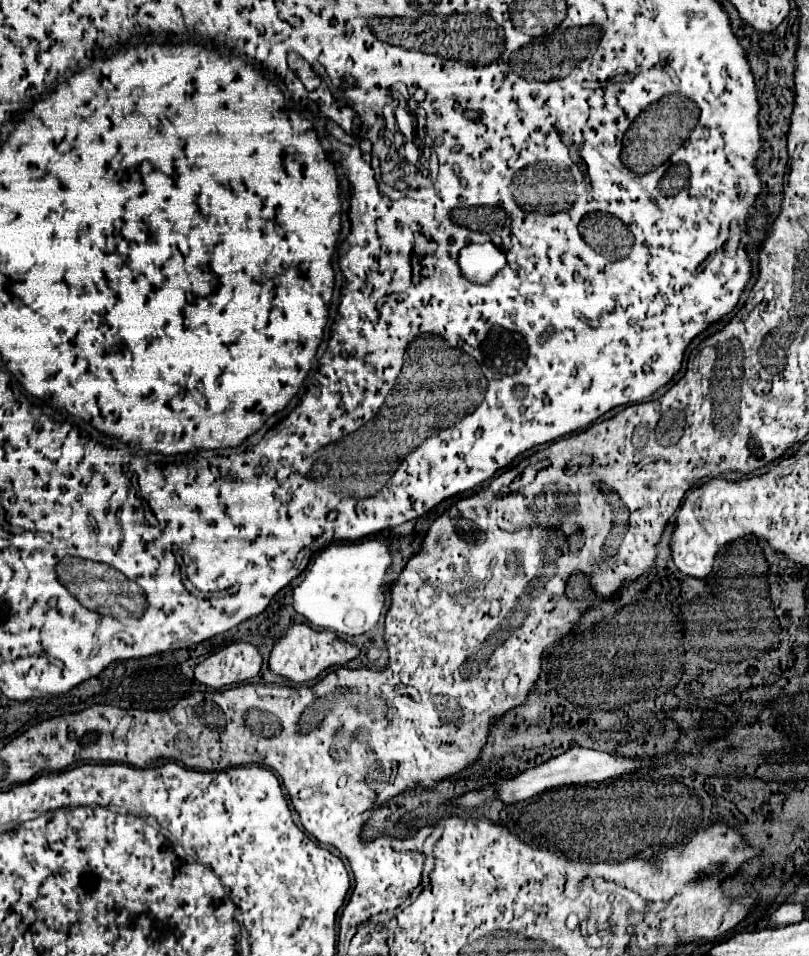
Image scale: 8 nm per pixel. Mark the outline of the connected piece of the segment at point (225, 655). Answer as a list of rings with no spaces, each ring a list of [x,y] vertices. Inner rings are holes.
[[[237,642],[225,646],[223,650],[197,664],[195,678],[205,686],[221,690],[225,686],[233,686],[257,676],[261,664],[263,658],[253,644]]]

